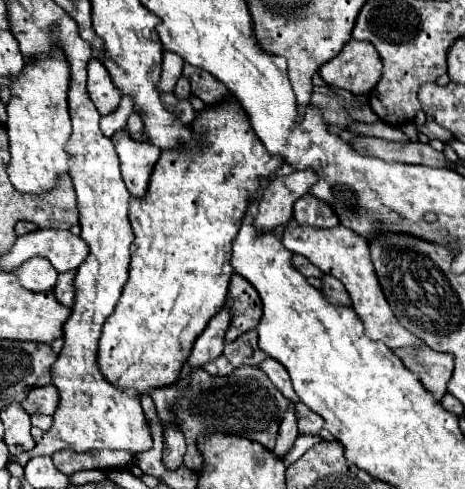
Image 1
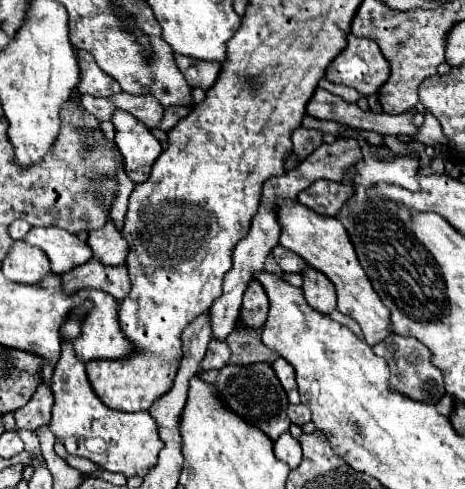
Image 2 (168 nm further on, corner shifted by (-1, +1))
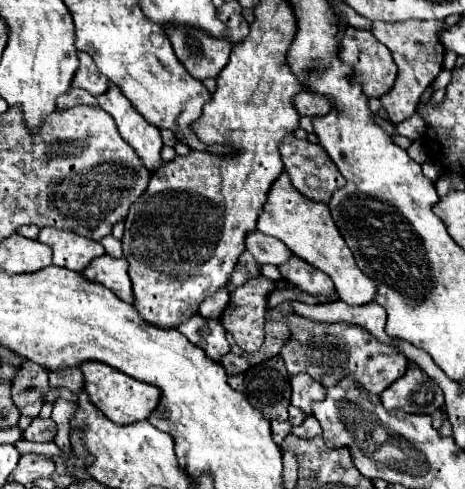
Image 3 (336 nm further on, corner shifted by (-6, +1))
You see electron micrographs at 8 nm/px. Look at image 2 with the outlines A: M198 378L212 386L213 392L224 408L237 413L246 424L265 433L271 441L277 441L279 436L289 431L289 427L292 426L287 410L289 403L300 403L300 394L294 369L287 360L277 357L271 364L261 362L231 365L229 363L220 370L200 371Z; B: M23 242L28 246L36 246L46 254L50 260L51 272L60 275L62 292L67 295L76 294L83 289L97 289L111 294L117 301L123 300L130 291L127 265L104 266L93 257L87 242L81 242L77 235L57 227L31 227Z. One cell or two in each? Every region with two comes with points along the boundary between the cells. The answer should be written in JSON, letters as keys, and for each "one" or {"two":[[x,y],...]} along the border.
{"A":{"two":[[271,364],[272,370],[284,389],[289,402]]},"B":{"two":[[91,256],[88,260],[75,265],[60,275]]}}

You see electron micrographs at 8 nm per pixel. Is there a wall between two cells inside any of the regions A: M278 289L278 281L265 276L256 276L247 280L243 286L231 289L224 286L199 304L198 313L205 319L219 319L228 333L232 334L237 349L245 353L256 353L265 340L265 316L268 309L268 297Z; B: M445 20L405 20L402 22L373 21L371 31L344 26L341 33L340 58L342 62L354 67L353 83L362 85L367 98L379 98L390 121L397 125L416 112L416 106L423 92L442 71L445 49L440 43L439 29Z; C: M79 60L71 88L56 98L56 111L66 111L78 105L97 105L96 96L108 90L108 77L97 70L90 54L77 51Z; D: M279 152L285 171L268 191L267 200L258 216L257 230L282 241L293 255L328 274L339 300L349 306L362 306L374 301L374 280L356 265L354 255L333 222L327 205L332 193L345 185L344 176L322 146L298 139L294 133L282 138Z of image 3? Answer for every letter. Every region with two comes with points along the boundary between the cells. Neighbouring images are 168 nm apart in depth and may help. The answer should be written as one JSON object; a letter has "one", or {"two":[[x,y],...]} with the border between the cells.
{"A":{"two":[[232,289],[229,293],[227,306],[219,315],[219,319]]},"B":{"two":[[371,31],[389,51],[396,67],[395,79],[391,88],[379,98]]},"C":{"two":[[71,87],[86,89],[95,97]]},"D":{"two":[[285,171],[291,183],[301,193],[310,199],[326,204]]}}

